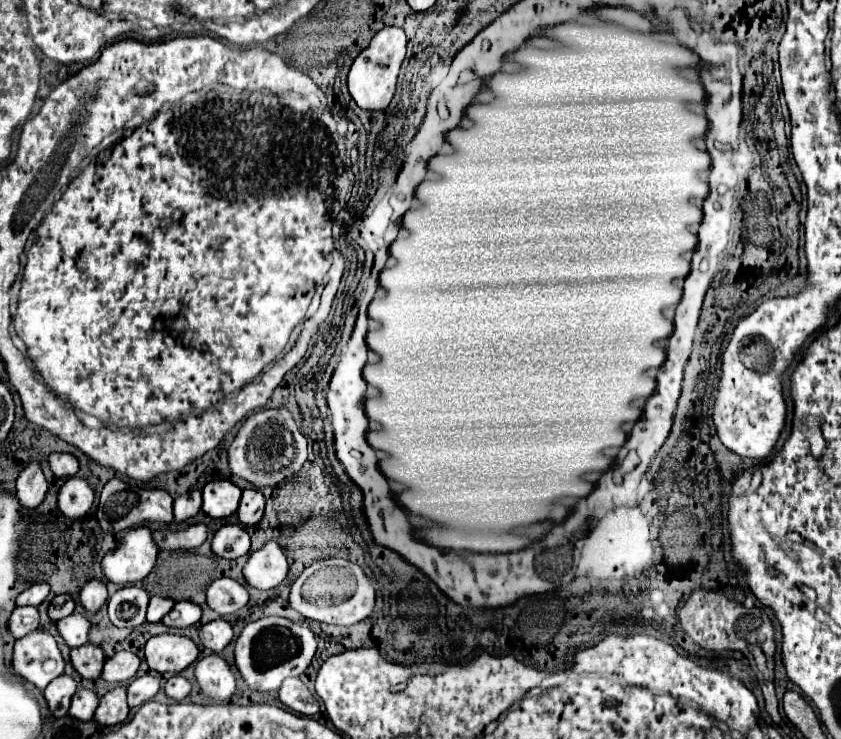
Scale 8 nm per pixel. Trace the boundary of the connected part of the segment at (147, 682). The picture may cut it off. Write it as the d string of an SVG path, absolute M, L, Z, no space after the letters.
M142 675L138 679L134 679L128 685L128 705L130 707L138 707L146 701L150 701L160 689L160 679L156 675Z

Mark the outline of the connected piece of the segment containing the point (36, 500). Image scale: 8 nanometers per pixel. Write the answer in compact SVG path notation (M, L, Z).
M30 461L22 469L22 473L18 475L18 481L16 481L16 495L18 495L20 503L28 509L38 507L44 501L46 489L48 489L48 481L42 473L40 461Z

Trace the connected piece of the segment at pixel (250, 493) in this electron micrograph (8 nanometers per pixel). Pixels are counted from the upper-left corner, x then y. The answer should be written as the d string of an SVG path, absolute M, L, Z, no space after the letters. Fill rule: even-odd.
M244 489L242 499L240 499L240 507L238 507L240 523L256 525L262 519L264 505L266 505L266 499L260 489Z

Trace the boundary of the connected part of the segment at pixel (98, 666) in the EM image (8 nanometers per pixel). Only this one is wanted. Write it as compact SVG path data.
M86 643L84 647L76 647L70 653L70 661L74 669L86 679L98 679L102 675L102 667L106 663L106 653L102 647Z

